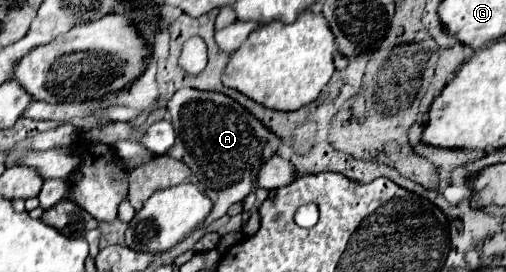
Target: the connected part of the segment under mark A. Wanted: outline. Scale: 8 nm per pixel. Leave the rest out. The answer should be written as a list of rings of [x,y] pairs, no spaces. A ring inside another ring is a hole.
[[[186,87],[172,95],[168,101],[168,111],[172,113],[172,125],[176,131],[176,145],[172,145],[168,155],[184,161],[198,177],[206,195],[212,199],[212,215],[204,221],[204,225],[210,225],[220,219],[230,205],[242,201],[250,191],[254,191],[254,177],[260,165],[278,151],[282,141],[240,103],[224,93]]]

